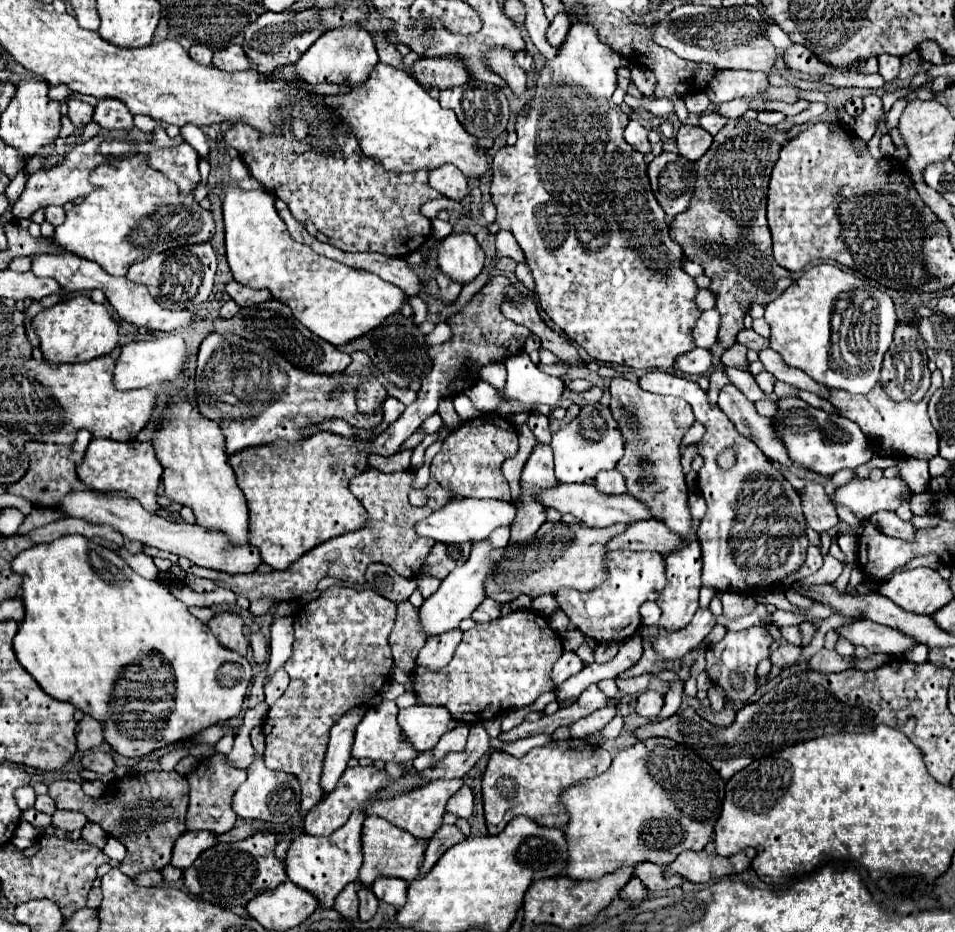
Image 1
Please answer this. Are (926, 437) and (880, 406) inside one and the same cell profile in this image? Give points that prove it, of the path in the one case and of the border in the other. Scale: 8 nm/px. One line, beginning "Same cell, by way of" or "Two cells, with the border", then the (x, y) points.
Same cell, by way of (903, 426)

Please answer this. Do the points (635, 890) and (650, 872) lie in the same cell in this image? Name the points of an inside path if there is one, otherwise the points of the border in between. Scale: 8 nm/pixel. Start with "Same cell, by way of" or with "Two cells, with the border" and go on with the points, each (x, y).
Two cells, with the border (633, 876), (635, 876), (637, 880), (640, 880), (642, 883), (644, 883), (644, 885), (649, 889), (649, 892), (651, 894)

